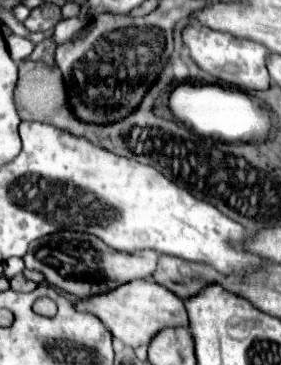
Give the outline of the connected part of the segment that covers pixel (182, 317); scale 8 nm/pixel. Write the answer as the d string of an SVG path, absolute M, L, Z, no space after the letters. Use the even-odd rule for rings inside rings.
M154 278L132 280L120 286L118 290L110 290L106 294L98 294L84 302L78 302L76 308L98 316L102 324L112 332L112 336L130 348L150 344L150 340L164 328L178 328L178 326L190 328L190 320L182 300L176 294L172 294L168 288L154 282Z

